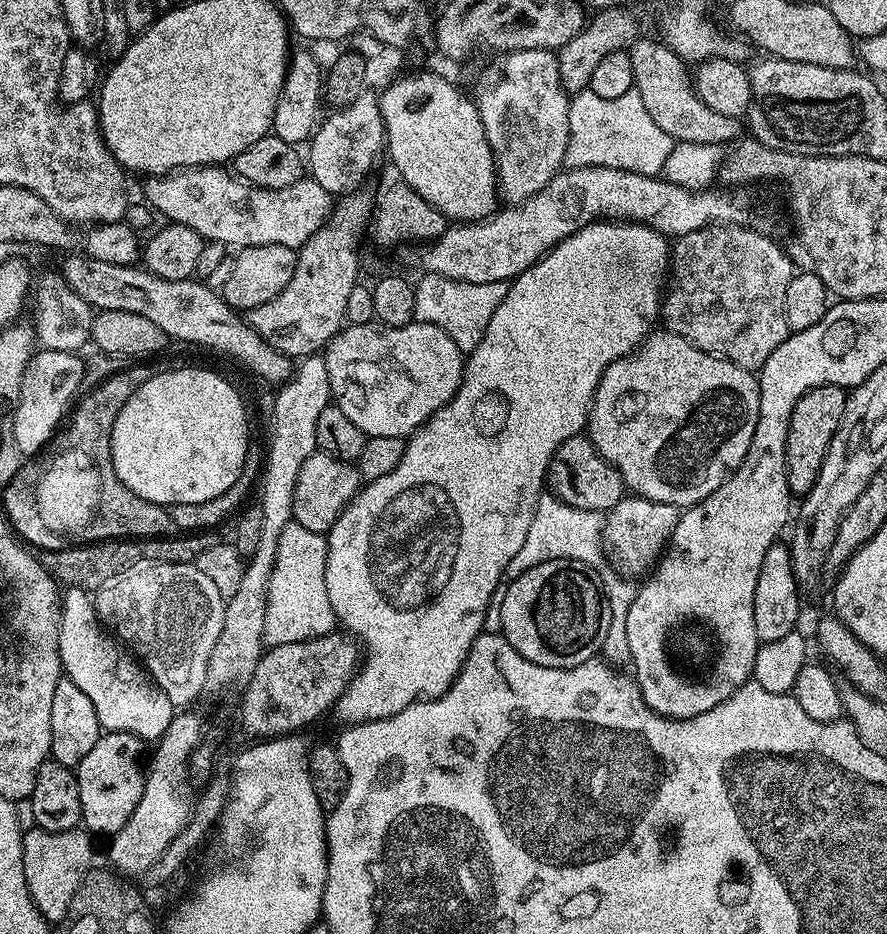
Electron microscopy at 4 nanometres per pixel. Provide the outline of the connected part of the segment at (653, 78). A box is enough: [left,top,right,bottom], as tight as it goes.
[627,38,742,146]

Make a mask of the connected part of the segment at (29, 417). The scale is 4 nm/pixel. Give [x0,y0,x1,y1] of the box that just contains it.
[12,348,84,458]

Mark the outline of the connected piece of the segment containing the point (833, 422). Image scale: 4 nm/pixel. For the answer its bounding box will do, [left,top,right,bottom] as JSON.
[786,386,848,494]

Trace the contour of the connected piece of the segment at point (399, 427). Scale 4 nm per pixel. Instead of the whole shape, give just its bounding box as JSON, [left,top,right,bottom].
[322,322,466,438]

